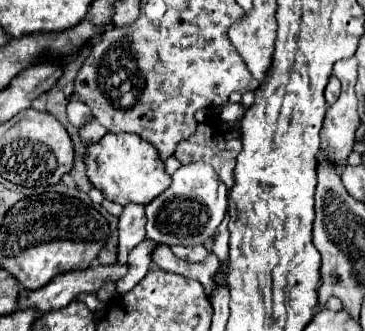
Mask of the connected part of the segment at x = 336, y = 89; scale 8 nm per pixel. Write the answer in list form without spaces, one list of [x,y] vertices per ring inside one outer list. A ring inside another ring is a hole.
[[[331,76],[329,84],[325,88],[325,100],[327,100],[327,104],[333,104],[339,98],[339,94],[341,94],[341,84],[339,84],[339,80],[335,76]]]

